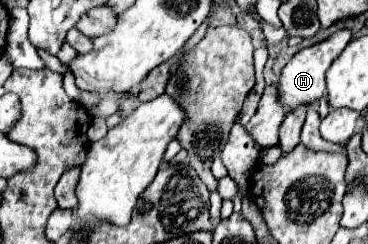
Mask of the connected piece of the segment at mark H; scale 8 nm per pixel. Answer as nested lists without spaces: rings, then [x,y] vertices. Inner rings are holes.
[[[343,28],[339,32],[335,32],[333,36],[329,36],[327,40],[323,42],[317,42],[309,48],[303,48],[299,50],[291,60],[289,64],[283,68],[283,74],[277,82],[279,86],[279,96],[283,100],[283,104],[287,106],[285,110],[293,110],[295,106],[303,104],[303,102],[315,102],[319,100],[321,96],[325,96],[325,72],[327,68],[331,66],[331,62],[343,52],[343,48],[347,46],[347,42],[351,40],[351,30],[349,28]]]

